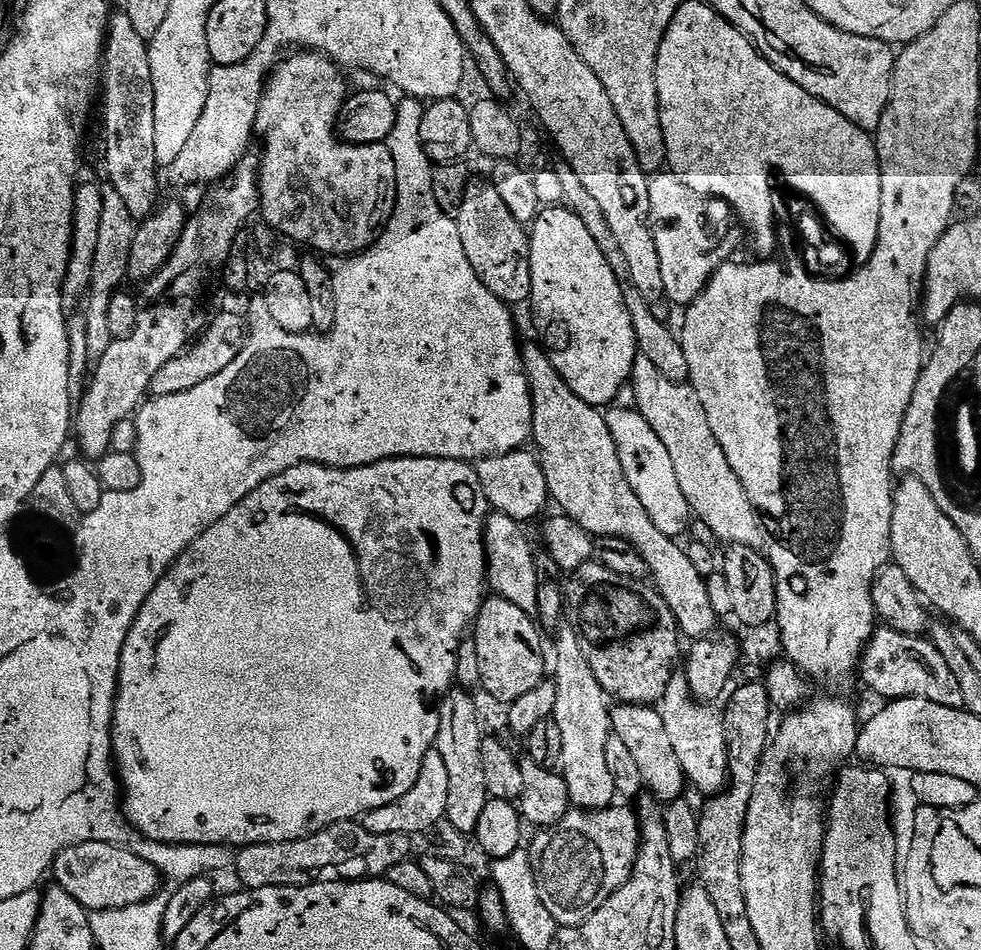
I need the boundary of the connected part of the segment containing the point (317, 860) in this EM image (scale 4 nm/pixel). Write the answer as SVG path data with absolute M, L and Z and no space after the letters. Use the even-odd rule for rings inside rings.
M355 819L342 820L301 840L291 840L281 844L245 844L236 853L234 872L240 875L240 880L244 883L241 885L248 890L263 890L269 886L295 886L317 880L384 878L387 877L392 866L397 866L413 855L412 842L409 837L402 834L374 834Z

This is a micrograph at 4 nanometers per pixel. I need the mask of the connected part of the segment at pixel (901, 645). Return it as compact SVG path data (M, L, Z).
M887 626L877 627L872 634L872 639L864 647L864 654L858 669L859 675L864 675L864 680L880 696L885 696L885 701L905 700L913 696L934 702L938 706L950 706L951 708L964 708L964 688L960 685L960 680L956 677L954 669L948 665L948 660L931 644L924 640L923 635L911 636L902 634L898 630Z

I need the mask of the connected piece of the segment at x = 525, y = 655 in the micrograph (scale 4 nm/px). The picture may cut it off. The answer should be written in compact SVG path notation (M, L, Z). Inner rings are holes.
M492 594L485 599L484 604L480 608L480 613L476 615L474 621L474 632L476 628L476 668L480 671L480 680L484 683L485 690L488 691L494 699L501 700L504 706L513 704L516 699L529 693L530 690L534 690L534 688L546 678L546 672L544 672L544 648L540 645L540 632L536 629L536 626L538 627L537 621L535 619L532 621L532 619L533 617L529 615L529 613L518 610L518 606L514 606L514 602L508 602L506 598Z

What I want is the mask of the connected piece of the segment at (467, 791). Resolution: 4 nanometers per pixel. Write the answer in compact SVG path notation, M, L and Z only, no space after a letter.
M454 686L441 697L440 729L436 735L434 747L442 754L442 762L446 762L448 775L448 794L446 796L446 824L456 832L475 833L478 820L490 799L485 775L482 770L482 750L480 741L482 732L476 725L478 708L470 693L459 686Z

